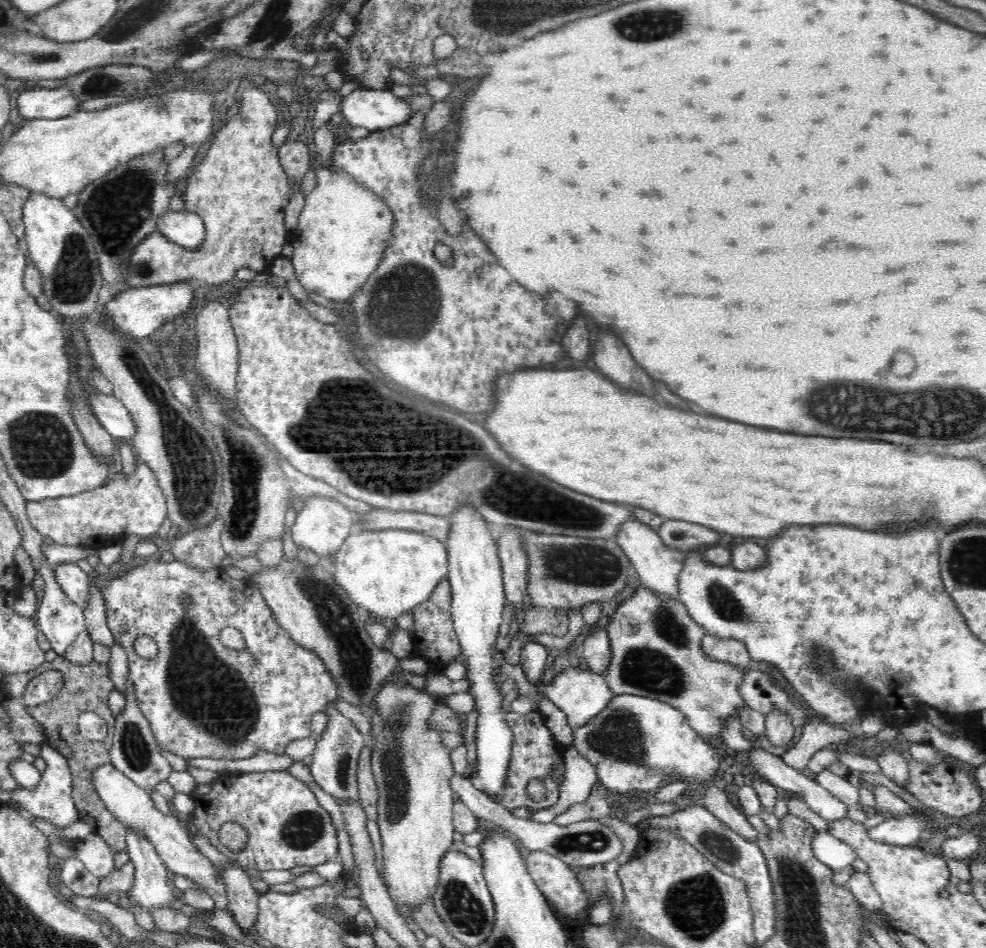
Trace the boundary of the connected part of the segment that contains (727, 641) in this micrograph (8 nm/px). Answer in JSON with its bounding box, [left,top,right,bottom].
[703,634,750,666]

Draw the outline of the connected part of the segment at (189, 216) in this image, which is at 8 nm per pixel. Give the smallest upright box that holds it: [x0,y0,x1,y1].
[159,210,206,249]

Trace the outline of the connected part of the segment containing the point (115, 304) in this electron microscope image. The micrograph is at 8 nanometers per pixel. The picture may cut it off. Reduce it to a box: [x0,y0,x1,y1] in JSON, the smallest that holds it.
[104,281,196,339]

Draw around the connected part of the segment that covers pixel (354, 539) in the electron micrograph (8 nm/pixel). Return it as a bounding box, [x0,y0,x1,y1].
[331,529,448,624]

